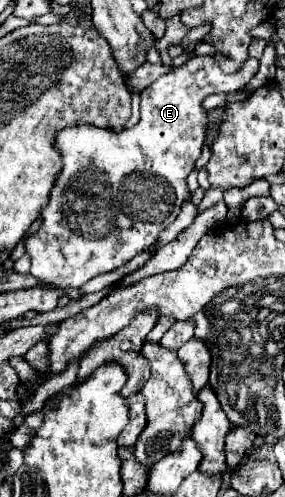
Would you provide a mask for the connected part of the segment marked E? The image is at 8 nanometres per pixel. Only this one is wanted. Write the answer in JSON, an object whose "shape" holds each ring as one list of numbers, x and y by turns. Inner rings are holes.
{"shape":[[193,56,141,92,141,120,133,128,115,132,111,128,81,124,59,130,55,134,55,150,59,152,63,166,53,184,49,204,41,214,41,228,23,240,25,250,31,256,31,274,41,282,59,288,79,288,93,276,111,272,129,262,131,256,153,246,159,234,177,218,181,204,191,196,185,178,199,158,207,126,207,114,201,102,215,92,241,90,257,68,259,62,249,58,239,72,223,74,211,56]]}

